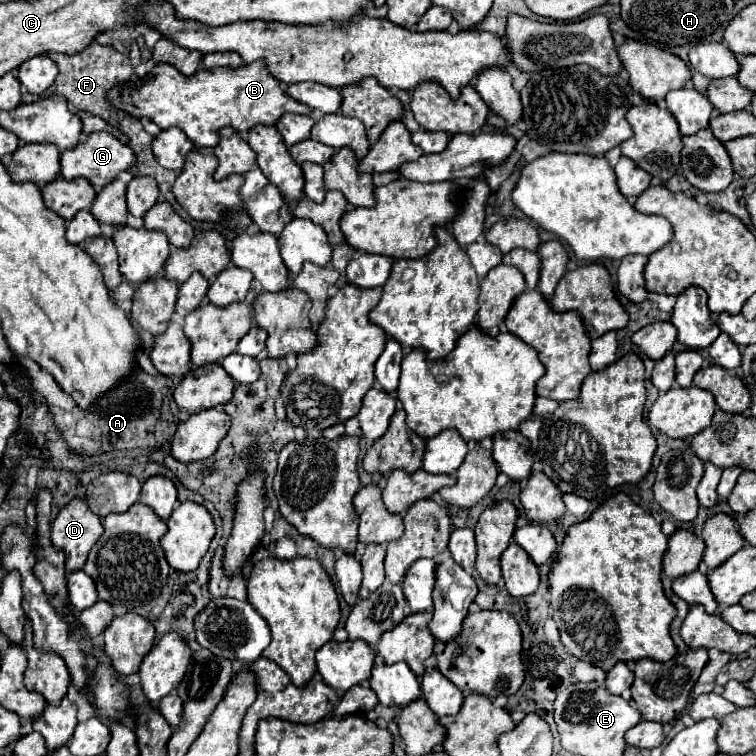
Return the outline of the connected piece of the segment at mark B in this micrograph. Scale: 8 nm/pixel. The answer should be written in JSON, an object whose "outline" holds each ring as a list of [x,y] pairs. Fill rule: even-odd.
{"outline":[[[256,60],[240,68],[198,70],[194,76],[182,76],[170,64],[156,64],[156,68],[146,76],[146,80],[142,80],[138,88],[128,86],[122,92],[120,88],[114,88],[110,90],[108,100],[136,118],[142,116],[150,118],[162,130],[180,128],[198,148],[202,146],[214,148],[220,140],[218,130],[224,126],[232,126],[238,132],[248,132],[258,124],[274,126],[278,118],[286,112],[310,116],[310,108],[320,110],[322,114],[336,114],[342,104],[342,94],[338,88],[314,82],[292,84],[284,90],[280,80],[268,72],[266,62]],[[286,92],[292,98],[288,98]]]}

